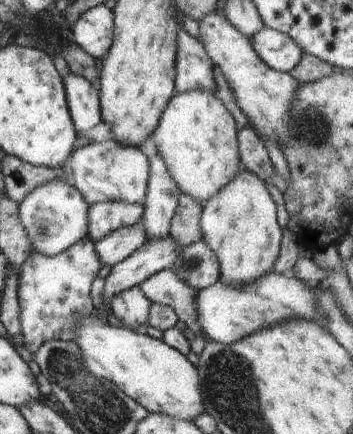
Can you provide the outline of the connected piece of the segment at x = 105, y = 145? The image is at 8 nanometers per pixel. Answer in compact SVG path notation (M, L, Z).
M114 138L110 140L105 140L99 143L92 143L85 147L80 147L78 149L74 149L72 152L72 158L70 158L70 168L72 169L72 178L71 182L73 185L78 189L78 192L82 194L82 198L88 204L94 204L95 202L100 202L102 199L106 201L120 201L120 202L127 202L127 203L134 203L134 204L143 204L146 198L146 192L148 188L148 178L150 172L150 165L149 160L140 152L136 147L126 146L126 144L120 144L120 142L116 142Z

